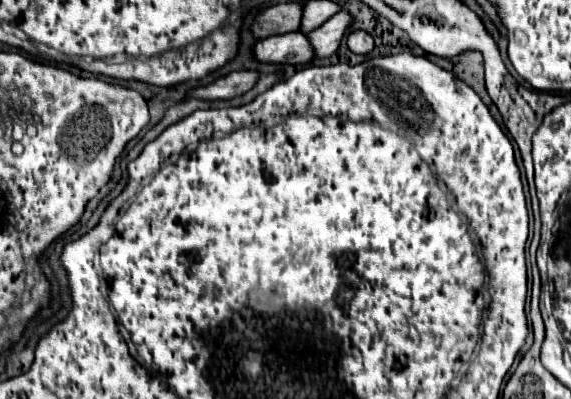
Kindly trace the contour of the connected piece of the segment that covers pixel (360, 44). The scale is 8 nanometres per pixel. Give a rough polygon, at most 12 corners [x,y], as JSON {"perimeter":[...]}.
{"perimeter":[[355,30],[347,46],[355,54],[369,54],[375,42],[367,32]]}

